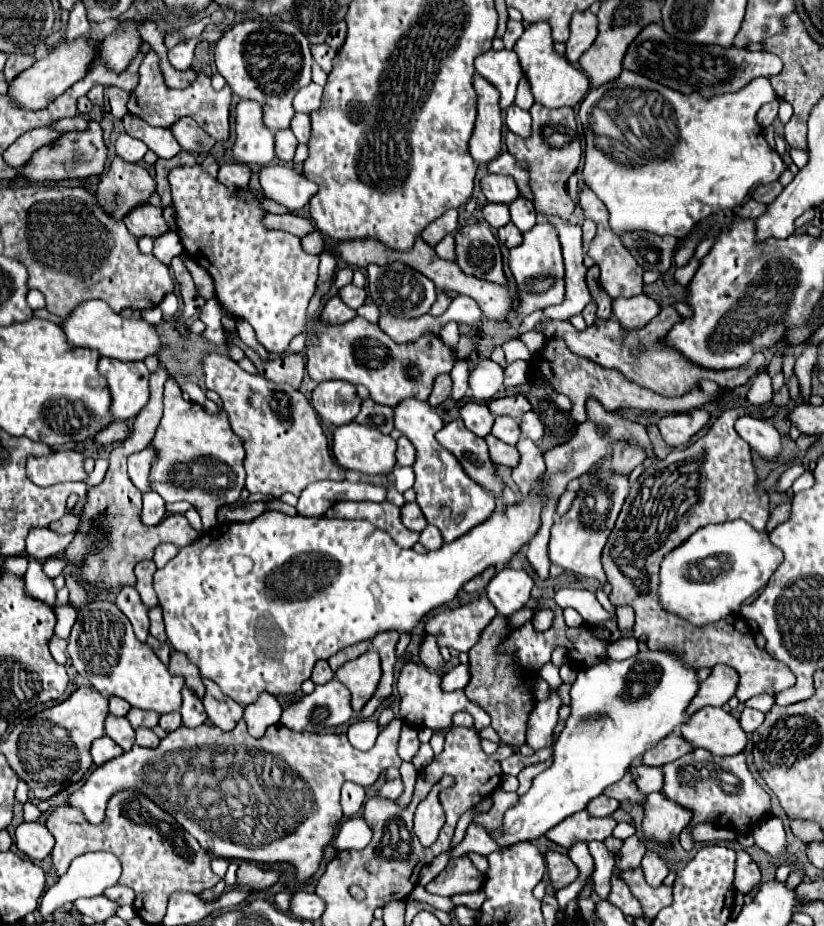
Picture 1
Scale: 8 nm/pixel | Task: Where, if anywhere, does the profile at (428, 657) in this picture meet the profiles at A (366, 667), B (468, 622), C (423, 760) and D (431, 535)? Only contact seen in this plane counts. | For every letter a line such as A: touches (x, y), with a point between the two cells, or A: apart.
A: apart
B: touches (433, 636)
C: apart
D: apart

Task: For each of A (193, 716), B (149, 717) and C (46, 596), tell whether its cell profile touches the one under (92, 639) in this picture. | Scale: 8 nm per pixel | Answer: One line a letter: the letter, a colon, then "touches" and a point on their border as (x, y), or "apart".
A: touches (181, 698)
B: touches (146, 709)
C: apart

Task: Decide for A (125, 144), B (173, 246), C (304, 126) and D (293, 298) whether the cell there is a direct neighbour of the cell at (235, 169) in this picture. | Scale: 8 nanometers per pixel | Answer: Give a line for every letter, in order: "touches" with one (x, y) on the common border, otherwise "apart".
A: apart
B: apart
C: apart
D: touches (227, 186)

